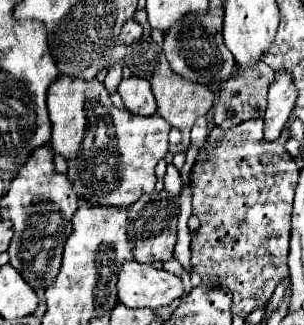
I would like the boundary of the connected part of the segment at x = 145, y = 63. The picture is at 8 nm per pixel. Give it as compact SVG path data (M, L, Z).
M140 37L138 43L130 45L128 53L124 57L124 63L132 71L132 75L144 77L144 79L150 81L152 93L154 93L154 97L158 101L158 115L162 119L166 119L172 127L180 129L180 133L182 133L182 145L188 147L190 145L190 129L192 129L196 117L208 113L208 109L214 103L214 93L208 87L200 85L200 83L190 83L188 79L180 79L180 75L176 75L170 69L168 61L164 57L162 47L152 37Z

